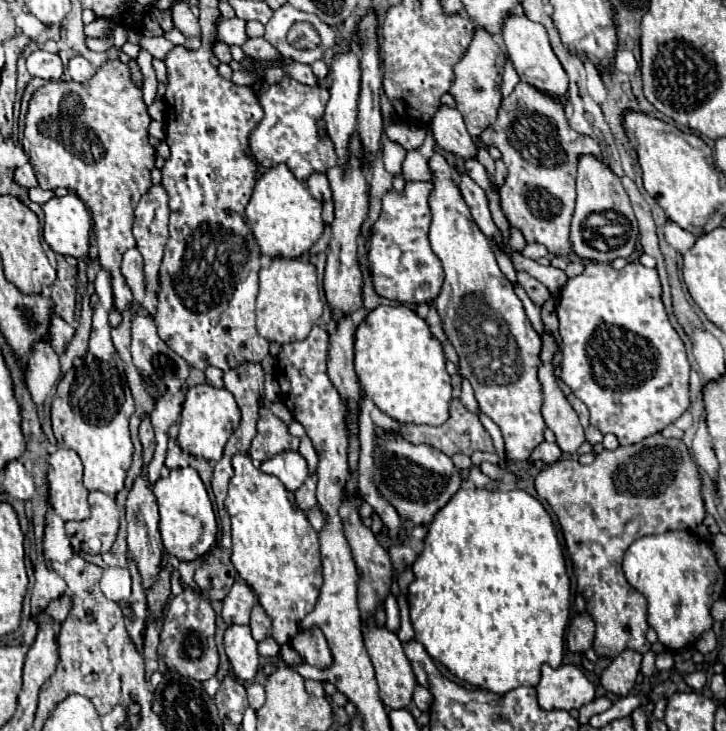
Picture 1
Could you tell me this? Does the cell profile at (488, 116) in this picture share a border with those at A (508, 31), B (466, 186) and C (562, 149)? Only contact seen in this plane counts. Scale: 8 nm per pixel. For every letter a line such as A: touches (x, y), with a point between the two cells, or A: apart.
A: touches (503, 48)
B: apart
C: touches (493, 122)

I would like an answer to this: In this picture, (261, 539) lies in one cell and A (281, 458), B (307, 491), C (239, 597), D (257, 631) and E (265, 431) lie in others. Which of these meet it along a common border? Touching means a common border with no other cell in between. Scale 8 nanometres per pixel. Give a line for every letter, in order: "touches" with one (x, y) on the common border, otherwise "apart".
A: touches (276, 478)
B: touches (297, 504)
C: touches (249, 587)
D: touches (267, 617)
E: touches (251, 458)

